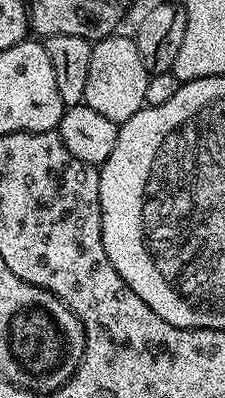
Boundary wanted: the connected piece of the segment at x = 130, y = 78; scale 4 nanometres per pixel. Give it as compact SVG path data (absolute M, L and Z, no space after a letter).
M121 35L105 36L93 44L91 70L83 101L87 106L91 106L91 110L103 114L103 118L111 118L111 122L117 125L131 118L131 114L135 114L140 108L146 107L147 82L151 75L143 66L136 39L132 35Z

